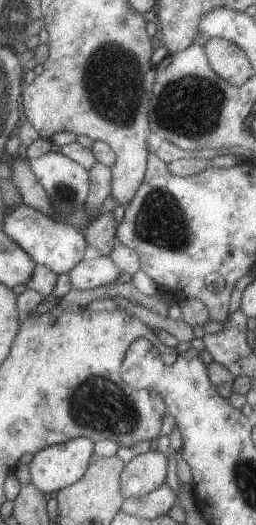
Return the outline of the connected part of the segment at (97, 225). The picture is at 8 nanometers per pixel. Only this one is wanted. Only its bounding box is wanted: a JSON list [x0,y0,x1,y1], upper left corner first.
[83,213,117,256]

